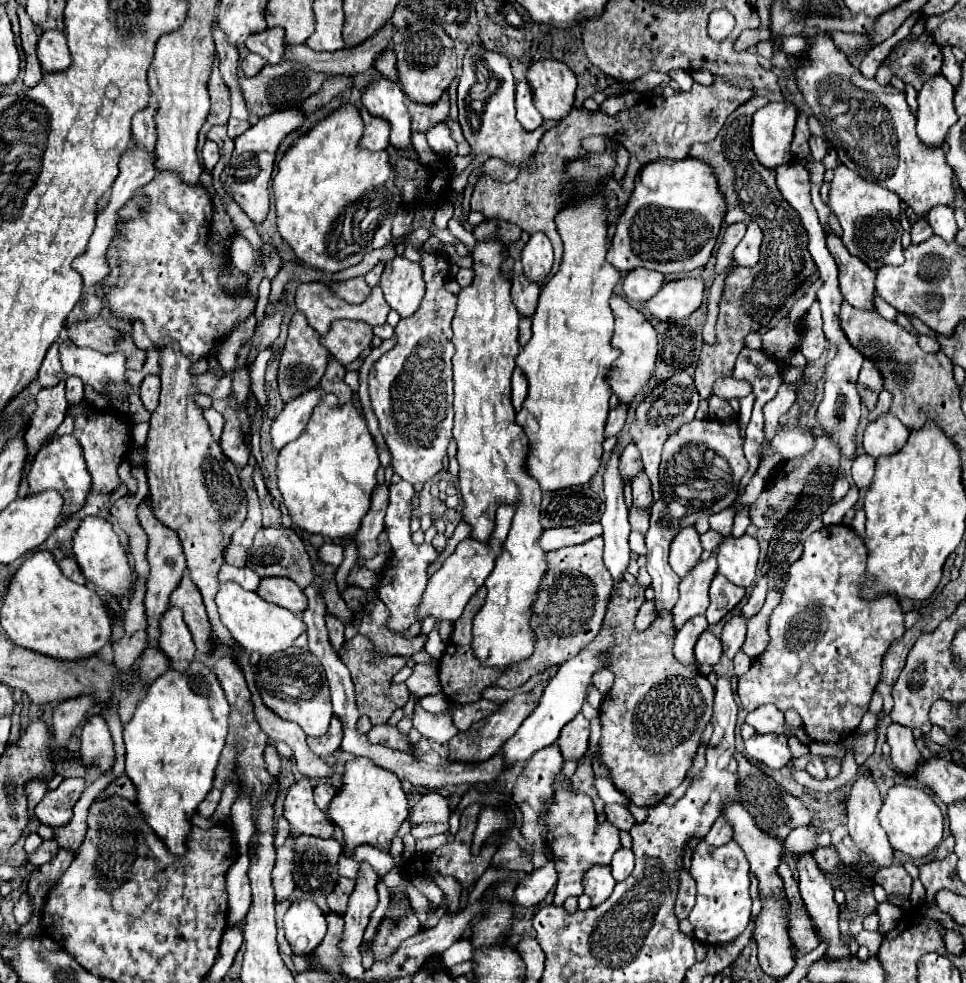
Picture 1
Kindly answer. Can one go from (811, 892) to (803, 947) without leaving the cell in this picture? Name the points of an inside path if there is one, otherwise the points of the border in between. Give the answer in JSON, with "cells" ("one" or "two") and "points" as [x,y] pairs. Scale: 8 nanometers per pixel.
{"cells":"two","points":[[798,879],[800,896],[804,901],[805,909],[808,910],[809,917],[812,917],[813,925],[816,927],[817,935],[821,938],[821,941]]}

